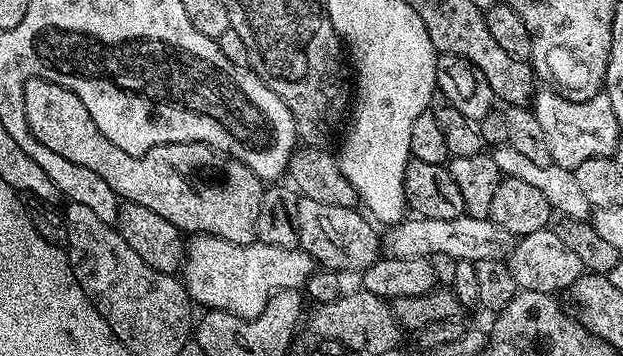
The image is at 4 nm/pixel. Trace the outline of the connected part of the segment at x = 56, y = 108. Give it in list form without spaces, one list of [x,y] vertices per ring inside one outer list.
[[[33,77],[28,79],[28,83],[24,83],[24,115],[26,126],[32,131],[34,138],[48,147],[55,158],[61,159],[67,166],[79,165],[80,168],[95,173],[118,199],[140,203],[140,207],[148,207],[148,211],[156,211],[156,215],[164,215],[168,223],[172,223],[186,235],[211,233],[213,237],[228,239],[241,245],[251,245],[256,240],[256,219],[260,219],[260,199],[264,192],[264,183],[252,170],[233,161],[225,153],[217,153],[215,149],[209,149],[200,143],[172,143],[152,147],[143,157],[128,155],[128,151],[120,151],[120,147],[116,147],[116,143],[112,143],[112,139],[108,139],[108,135],[104,135],[104,131],[96,127],[92,115],[88,115],[88,107],[84,107],[84,103],[80,103],[80,99],[72,95],[72,91],[39,77]]]

